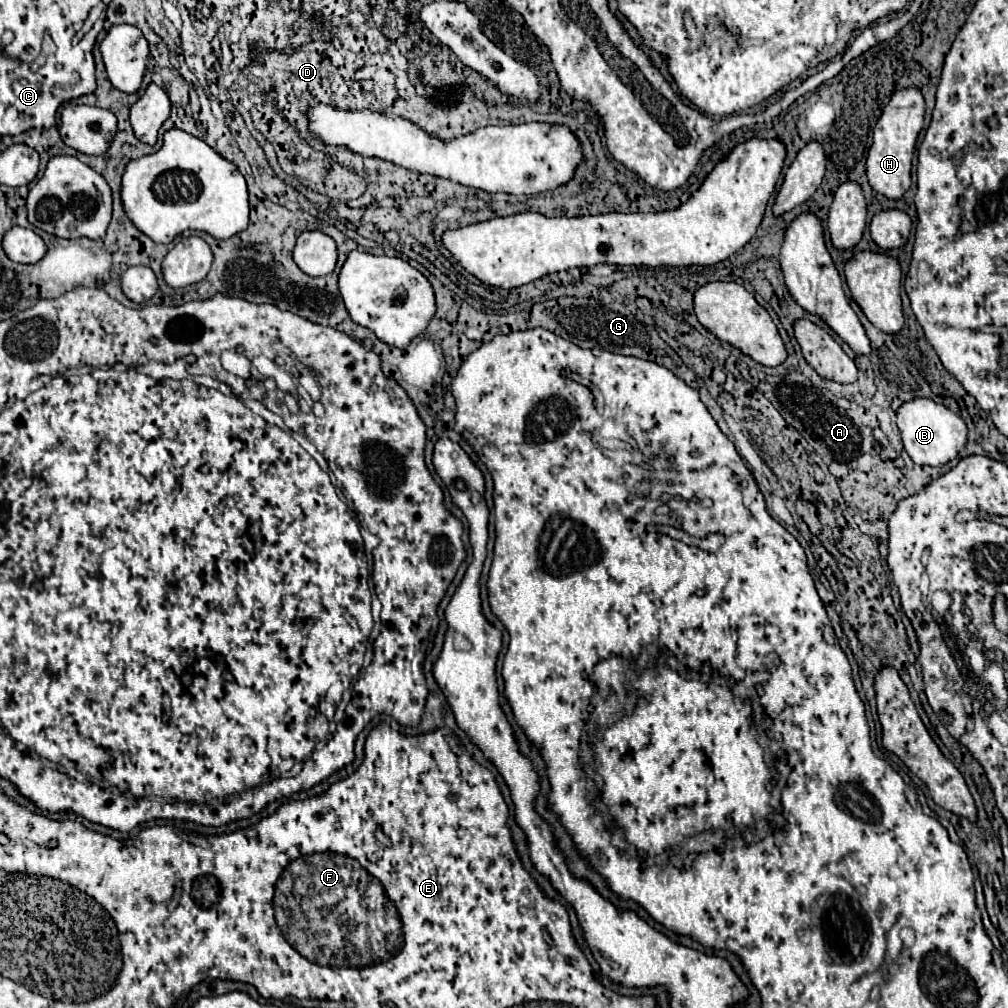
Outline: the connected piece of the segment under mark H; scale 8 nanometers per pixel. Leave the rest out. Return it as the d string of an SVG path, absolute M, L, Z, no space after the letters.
M906 87L896 91L874 127L874 143L870 147L866 161L866 175L876 193L882 193L890 199L900 199L904 191L910 187L912 157L922 125L924 125L924 97L920 89Z

